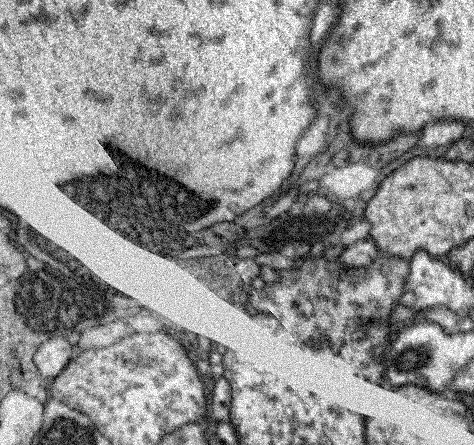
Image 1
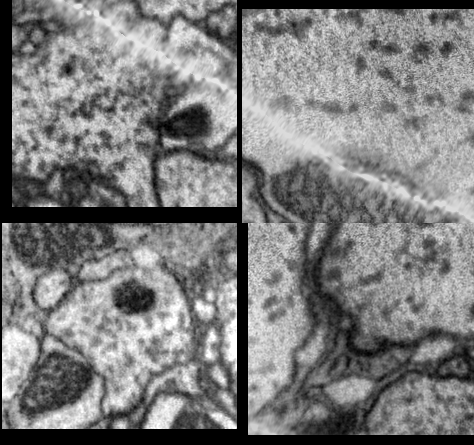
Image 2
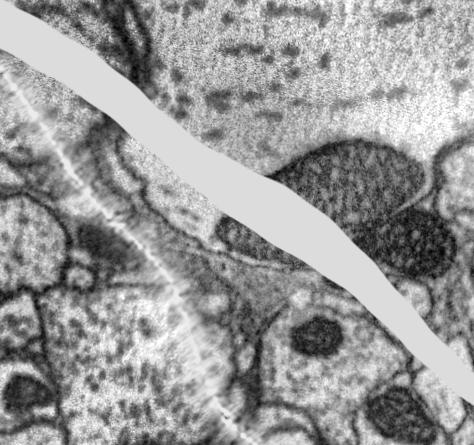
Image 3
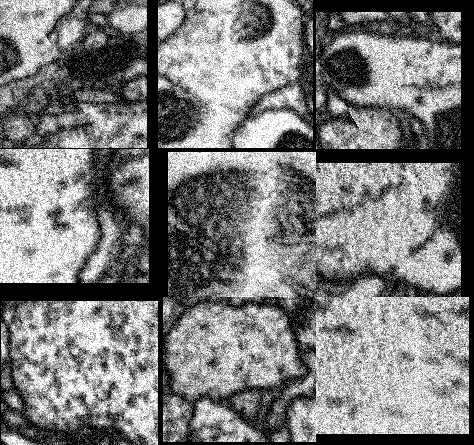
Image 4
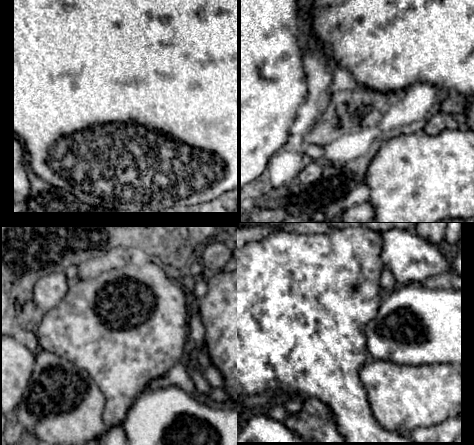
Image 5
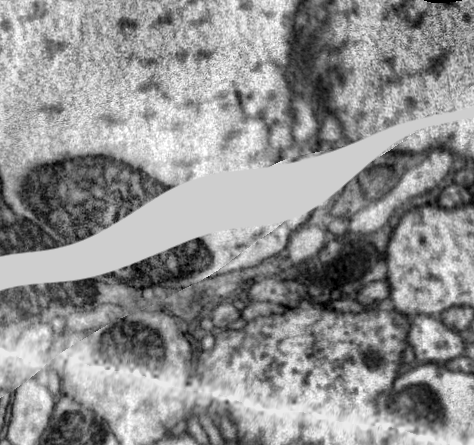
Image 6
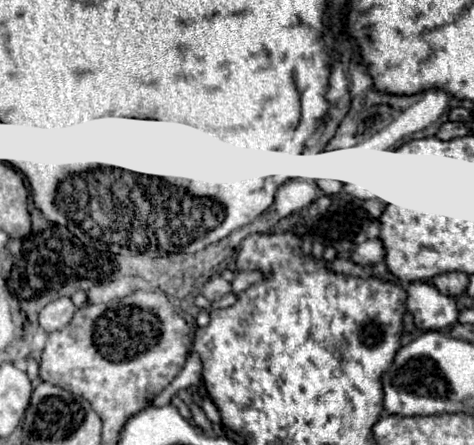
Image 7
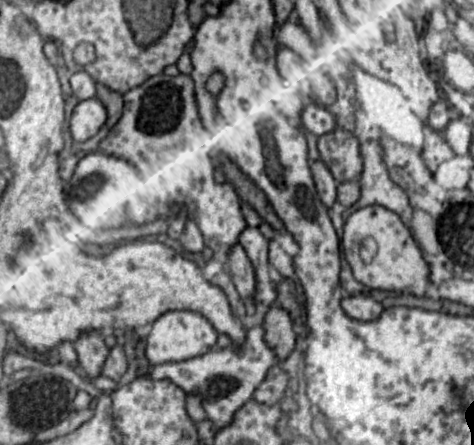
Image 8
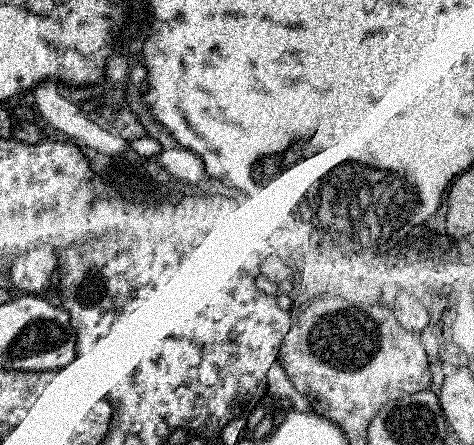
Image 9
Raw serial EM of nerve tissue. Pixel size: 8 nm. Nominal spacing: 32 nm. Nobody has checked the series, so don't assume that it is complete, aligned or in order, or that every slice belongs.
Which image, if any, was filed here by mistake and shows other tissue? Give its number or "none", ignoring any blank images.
8

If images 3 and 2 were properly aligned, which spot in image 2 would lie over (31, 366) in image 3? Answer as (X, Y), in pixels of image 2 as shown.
(187, 96)

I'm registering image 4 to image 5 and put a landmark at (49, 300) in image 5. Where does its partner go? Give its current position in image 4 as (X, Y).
(167, 27)

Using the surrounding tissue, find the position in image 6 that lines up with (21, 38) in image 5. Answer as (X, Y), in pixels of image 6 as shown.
(2, 72)

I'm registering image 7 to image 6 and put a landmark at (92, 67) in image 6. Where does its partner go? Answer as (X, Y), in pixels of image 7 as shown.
(117, 28)

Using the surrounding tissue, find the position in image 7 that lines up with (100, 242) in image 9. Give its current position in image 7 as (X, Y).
(363, 283)

